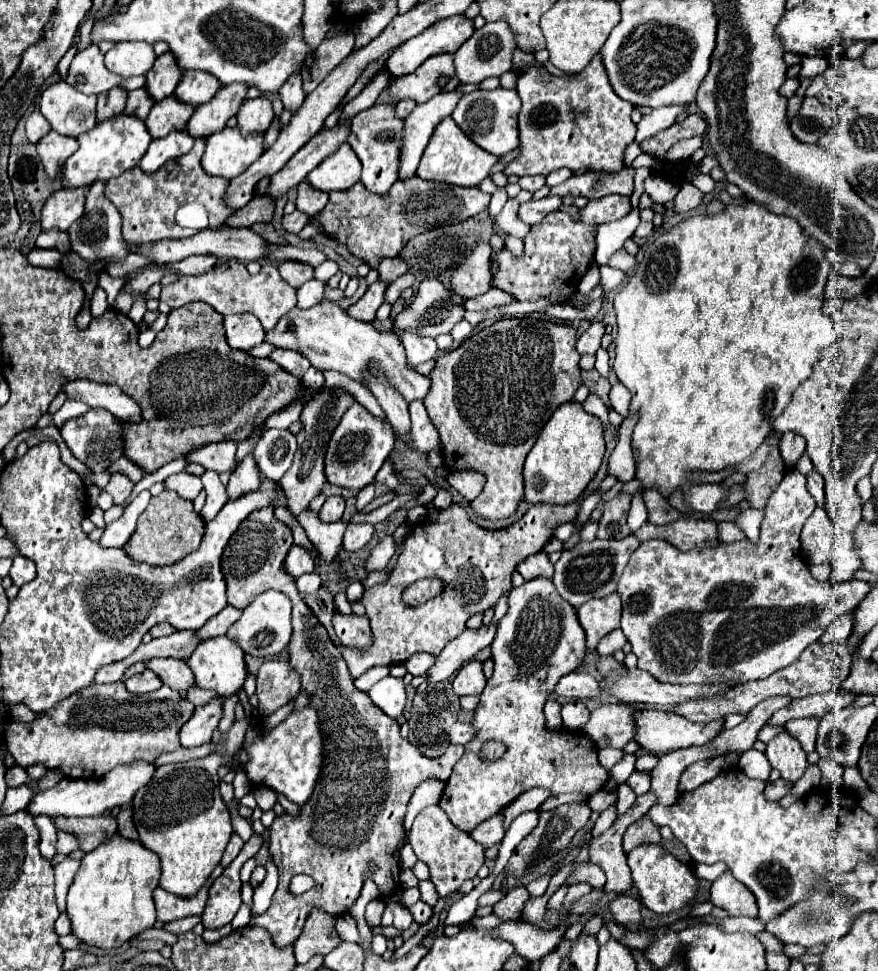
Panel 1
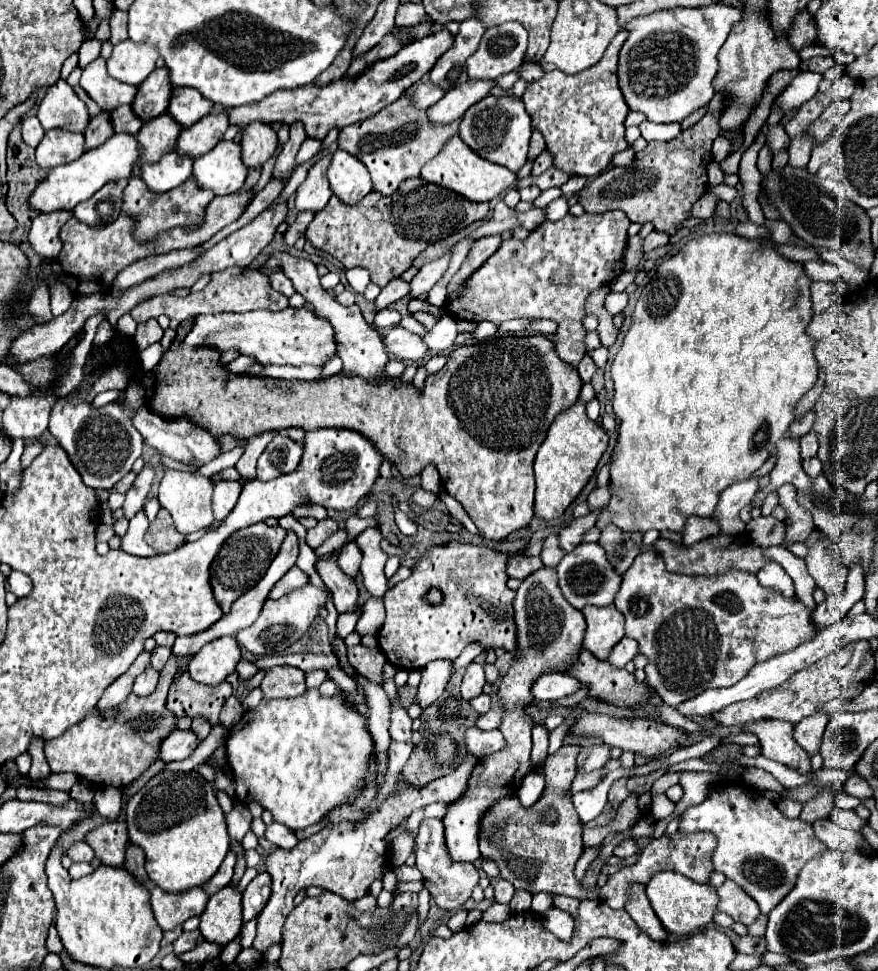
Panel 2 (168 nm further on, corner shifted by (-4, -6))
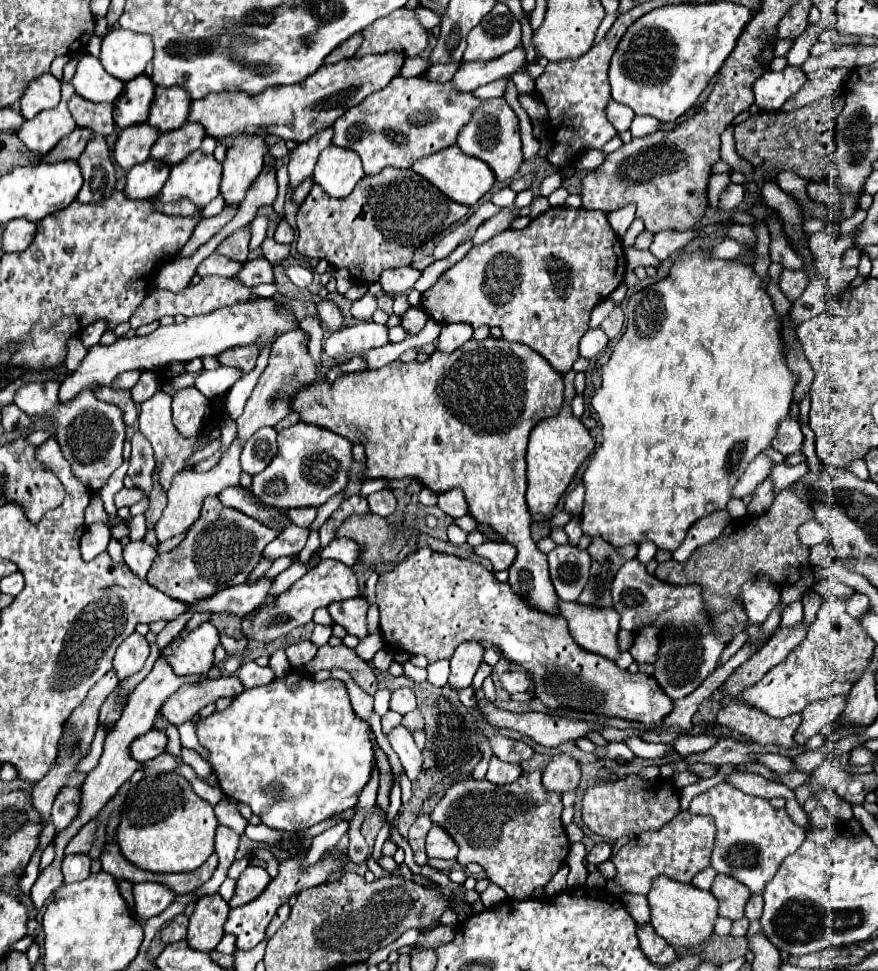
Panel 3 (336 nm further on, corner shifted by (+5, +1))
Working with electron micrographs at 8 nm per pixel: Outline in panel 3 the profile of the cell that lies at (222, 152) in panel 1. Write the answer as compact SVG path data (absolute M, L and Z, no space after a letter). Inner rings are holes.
M195 150L189 158L171 168L171 176L159 196L161 202L189 198L197 208L207 206L219 194L221 166L213 154Z

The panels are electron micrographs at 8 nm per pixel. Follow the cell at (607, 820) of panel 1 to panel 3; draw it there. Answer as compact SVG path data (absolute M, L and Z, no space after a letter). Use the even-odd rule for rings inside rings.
M565 864L565 866L561 866L561 870L549 880L549 884L545 886L545 894L547 894L547 896L555 896L557 892L563 892L563 890L565 890L565 878L567 878L567 874L569 874L569 866Z

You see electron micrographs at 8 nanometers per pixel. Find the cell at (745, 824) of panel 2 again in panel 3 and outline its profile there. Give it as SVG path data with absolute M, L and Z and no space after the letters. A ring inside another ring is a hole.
M717 784L691 800L689 812L709 814L715 820L717 834L711 866L719 874L727 874L745 884L751 894L761 894L767 882L777 874L781 862L791 856L805 840L807 830L793 824L785 810L775 810L769 800L743 794L731 784Z

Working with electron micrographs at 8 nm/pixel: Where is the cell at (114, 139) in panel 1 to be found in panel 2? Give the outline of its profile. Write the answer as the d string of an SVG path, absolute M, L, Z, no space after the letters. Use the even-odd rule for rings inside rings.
M126 133L112 135L100 149L86 151L78 161L72 161L70 165L50 169L46 179L42 179L30 193L28 205L38 213L52 213L60 209L72 211L78 203L90 199L102 185L106 185L106 181L118 181L130 177L132 165L138 159L140 157L138 157L136 137L126 137Z

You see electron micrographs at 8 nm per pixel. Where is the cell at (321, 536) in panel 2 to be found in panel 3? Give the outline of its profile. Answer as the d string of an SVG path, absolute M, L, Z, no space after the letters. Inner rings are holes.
M287 526L263 552L265 558L281 558L281 556L291 556L291 554L297 554L303 550L305 542L309 538L309 530L307 528L301 528L301 526Z

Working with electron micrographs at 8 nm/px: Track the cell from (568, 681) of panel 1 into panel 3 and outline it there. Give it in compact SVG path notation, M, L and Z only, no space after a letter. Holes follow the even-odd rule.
M525 670L521 672L507 672L501 676L501 684L507 692L527 692L527 688L533 686L533 674L527 674Z

